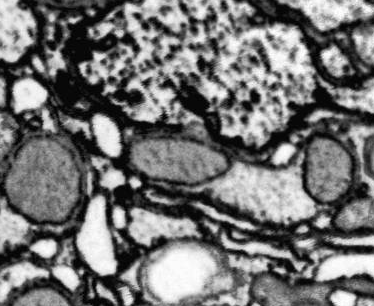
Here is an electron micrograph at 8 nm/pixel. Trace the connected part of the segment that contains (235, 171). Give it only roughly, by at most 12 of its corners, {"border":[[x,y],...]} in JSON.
{"border":[[304,155],[286,167],[232,159],[198,185],[146,181],[260,225],[290,229],[322,211]]}

